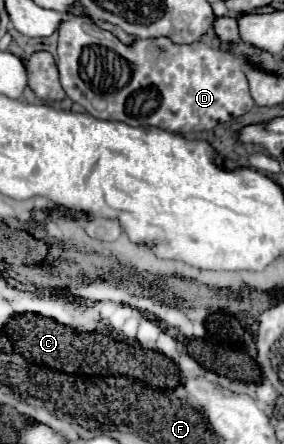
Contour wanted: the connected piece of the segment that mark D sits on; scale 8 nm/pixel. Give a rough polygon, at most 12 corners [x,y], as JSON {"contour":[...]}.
{"contour":[[66,19],[58,73],[92,117],[172,133],[252,109],[212,43],[122,47]]}

